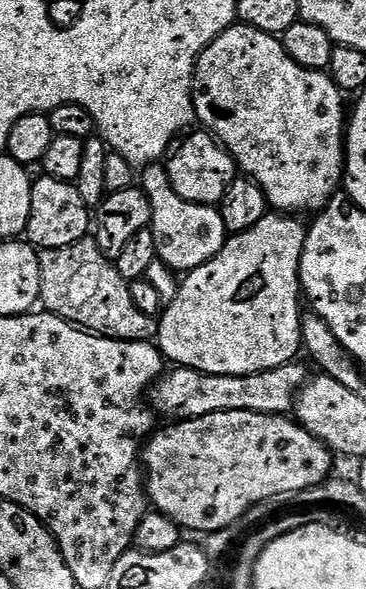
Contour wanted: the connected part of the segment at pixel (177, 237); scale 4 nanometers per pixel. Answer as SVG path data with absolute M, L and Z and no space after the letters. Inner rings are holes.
M148 164L143 167L142 189L152 205L151 231L156 245L156 256L171 270L187 272L206 264L223 248L230 235L216 206L203 206L182 200L168 183L168 171L163 165Z

